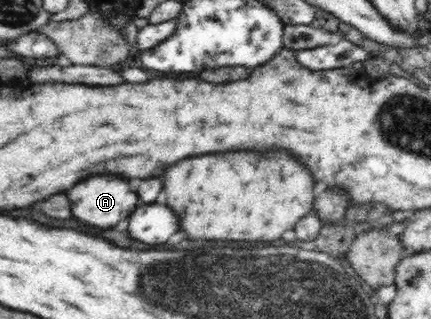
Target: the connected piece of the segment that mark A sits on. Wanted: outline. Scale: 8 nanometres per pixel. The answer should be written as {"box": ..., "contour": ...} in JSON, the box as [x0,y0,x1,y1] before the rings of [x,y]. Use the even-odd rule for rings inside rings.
{"box":[67,174,137,228],"contour":[[[109,174],[91,176],[91,178],[79,182],[79,186],[73,186],[71,190],[67,190],[67,196],[71,200],[73,216],[77,220],[81,220],[83,224],[91,224],[91,226],[99,226],[99,228],[115,226],[119,220],[127,218],[137,206],[137,194],[129,188],[127,180],[109,176]]]}

